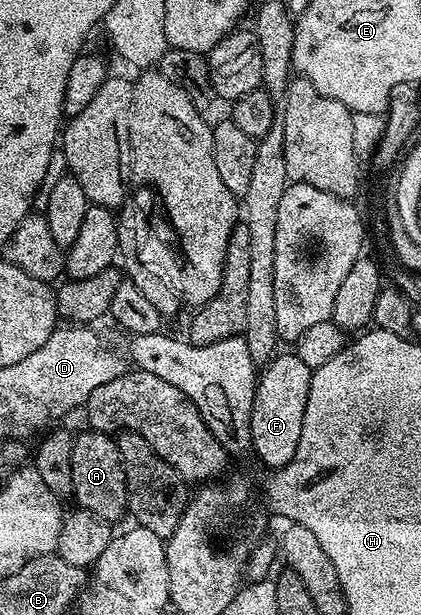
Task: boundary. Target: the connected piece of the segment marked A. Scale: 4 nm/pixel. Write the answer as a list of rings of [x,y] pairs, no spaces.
[[[88,429],[87,434],[74,435],[71,444],[73,488],[71,494],[82,509],[93,512],[108,524],[115,524],[127,510],[127,485],[123,479],[123,462],[119,458],[116,439],[110,433]]]

